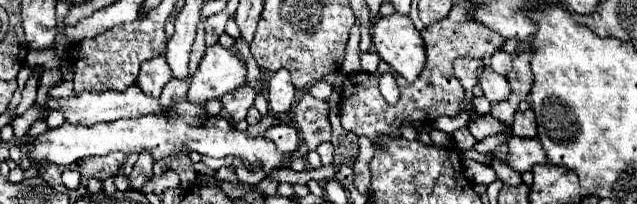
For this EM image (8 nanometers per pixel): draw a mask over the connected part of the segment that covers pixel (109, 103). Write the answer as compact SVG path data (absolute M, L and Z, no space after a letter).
M132 83L126 91L104 91L104 93L82 93L80 97L70 99L48 99L46 109L60 109L64 111L64 117L68 123L80 123L80 125L96 125L96 123L110 123L118 119L132 119L142 115L160 115L164 109L158 99L146 95L138 83Z

